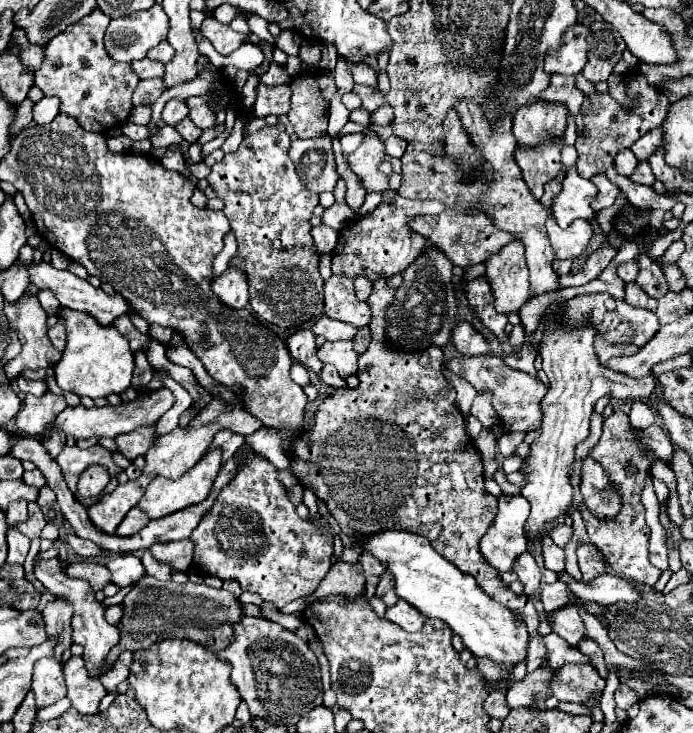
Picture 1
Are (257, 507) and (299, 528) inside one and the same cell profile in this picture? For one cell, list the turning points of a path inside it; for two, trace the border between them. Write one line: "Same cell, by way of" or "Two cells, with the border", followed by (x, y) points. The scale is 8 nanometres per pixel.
Same cell, by way of (276, 523), (297, 527)

